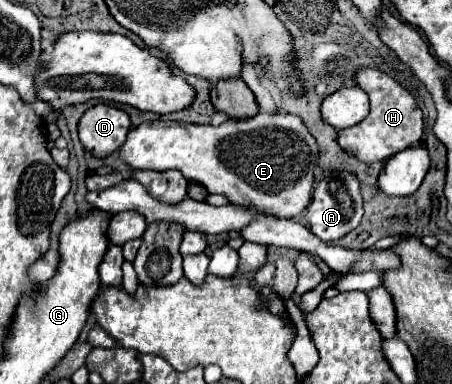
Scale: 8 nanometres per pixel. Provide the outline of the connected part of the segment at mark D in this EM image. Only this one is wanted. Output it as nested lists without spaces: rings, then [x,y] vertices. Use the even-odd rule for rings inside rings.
[[[98,103],[84,111],[78,123],[80,143],[96,157],[106,157],[114,153],[130,131],[130,119],[126,111]]]

